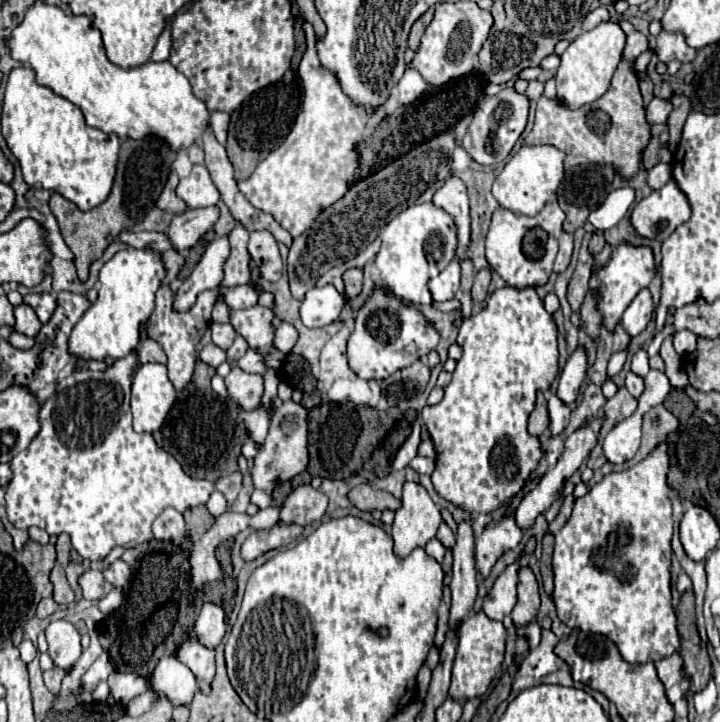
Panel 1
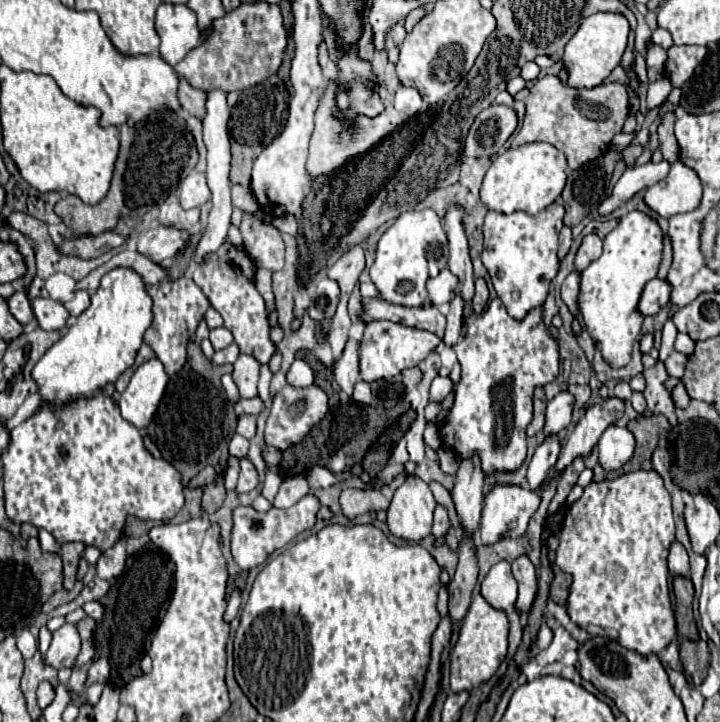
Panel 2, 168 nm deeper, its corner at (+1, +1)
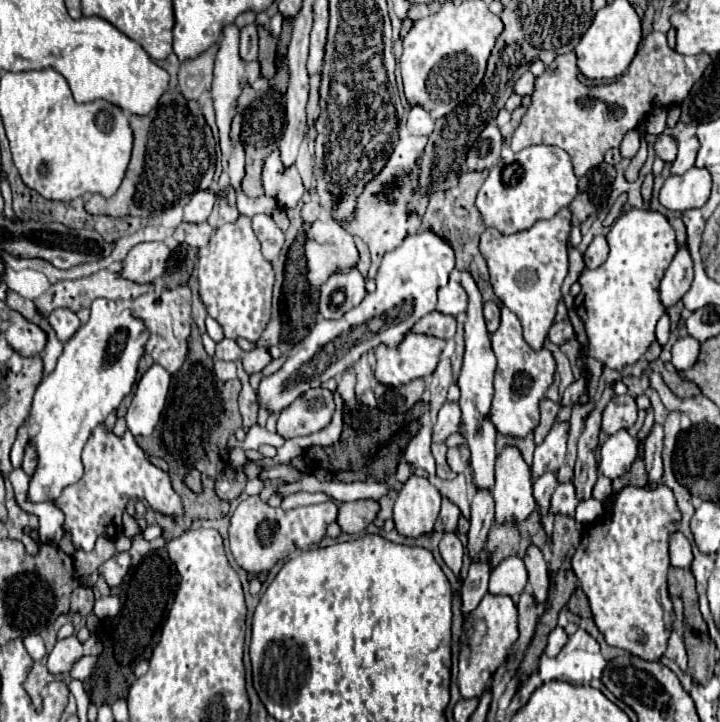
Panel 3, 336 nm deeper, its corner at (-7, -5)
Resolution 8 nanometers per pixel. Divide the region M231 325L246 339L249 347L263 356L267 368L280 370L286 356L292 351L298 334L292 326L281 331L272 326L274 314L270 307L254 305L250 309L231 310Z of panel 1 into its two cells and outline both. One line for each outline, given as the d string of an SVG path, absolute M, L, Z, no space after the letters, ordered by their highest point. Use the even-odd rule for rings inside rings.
M254 305L250 309L231 310L231 325L246 339L249 347L263 356L267 368L280 370L286 356L274 346L276 328L272 326L274 314L270 307Z
M287 326L285 329L289 331L281 331L283 328L279 328L275 332L274 346L277 348L277 351L284 353L285 356L290 354L292 351L295 342L297 342L298 334L296 329L292 326Z

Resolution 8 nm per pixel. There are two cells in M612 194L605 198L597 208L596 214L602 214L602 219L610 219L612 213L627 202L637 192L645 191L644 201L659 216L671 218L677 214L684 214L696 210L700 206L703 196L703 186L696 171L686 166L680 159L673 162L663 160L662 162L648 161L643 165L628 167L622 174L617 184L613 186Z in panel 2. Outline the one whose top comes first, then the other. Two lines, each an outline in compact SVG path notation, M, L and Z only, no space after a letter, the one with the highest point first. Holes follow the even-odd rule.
M648 161L643 165L628 167L622 174L617 184L613 186L612 194L605 198L597 208L596 214L602 214L602 219L610 219L612 213L627 202L637 192L645 191L653 184L664 180L670 171L670 162Z
M678 159L672 163L664 180L645 189L644 201L659 216L669 219L696 210L702 196L700 177Z

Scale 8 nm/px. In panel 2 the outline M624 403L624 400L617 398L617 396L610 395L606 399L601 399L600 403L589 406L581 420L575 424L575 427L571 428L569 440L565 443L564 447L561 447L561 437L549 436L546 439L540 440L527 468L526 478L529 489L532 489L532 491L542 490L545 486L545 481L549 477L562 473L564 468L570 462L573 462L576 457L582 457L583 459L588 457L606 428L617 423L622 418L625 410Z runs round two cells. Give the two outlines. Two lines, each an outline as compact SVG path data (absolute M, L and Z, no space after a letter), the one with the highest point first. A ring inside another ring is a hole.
M610 395L606 399L601 399L600 403L589 406L581 420L571 428L569 440L564 447L561 447L561 454L552 475L562 473L576 457L583 459L588 457L606 428L622 418L625 410L624 403L624 400L617 396Z
M549 436L538 442L527 468L529 489L539 491L544 488L545 481L552 476L559 454L561 454L561 437Z

